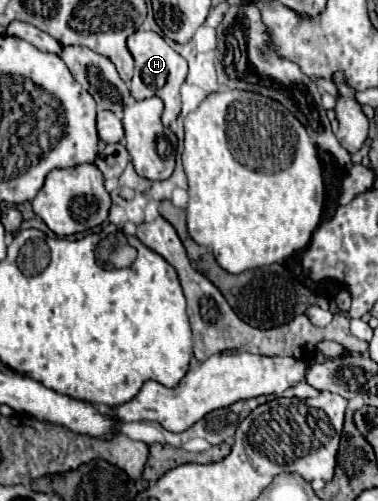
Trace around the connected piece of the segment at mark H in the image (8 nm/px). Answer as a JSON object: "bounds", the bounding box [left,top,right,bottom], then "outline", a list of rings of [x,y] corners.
{"bounds":[128,29,188,125],"outline":[[[138,29],[128,37],[128,51],[132,53],[136,61],[134,77],[130,81],[130,93],[134,99],[148,99],[148,97],[160,97],[164,101],[164,125],[170,125],[176,121],[180,113],[180,85],[186,79],[188,65],[186,61],[154,31],[142,31]]]}

